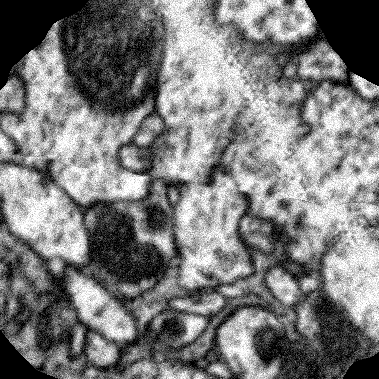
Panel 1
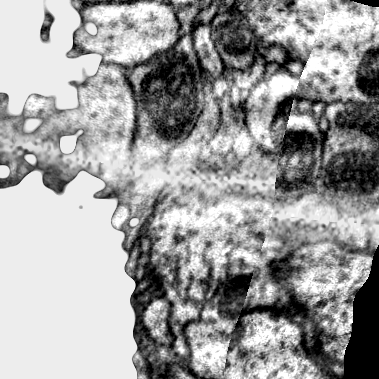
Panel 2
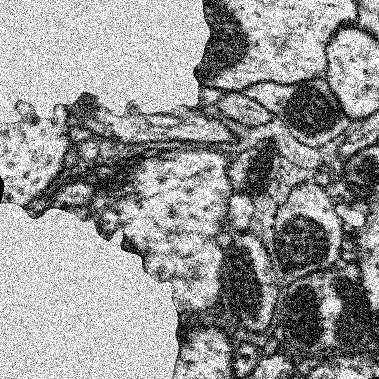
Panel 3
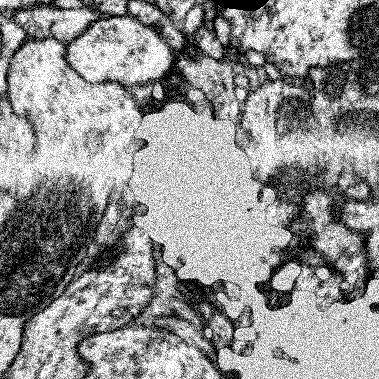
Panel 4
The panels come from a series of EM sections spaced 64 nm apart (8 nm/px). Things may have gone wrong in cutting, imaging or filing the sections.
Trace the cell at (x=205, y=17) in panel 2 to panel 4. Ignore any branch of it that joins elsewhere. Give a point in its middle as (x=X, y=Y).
(x=193, y=21)

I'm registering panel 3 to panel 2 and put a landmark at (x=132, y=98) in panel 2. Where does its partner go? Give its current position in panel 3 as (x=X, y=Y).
(x=302, y=75)

